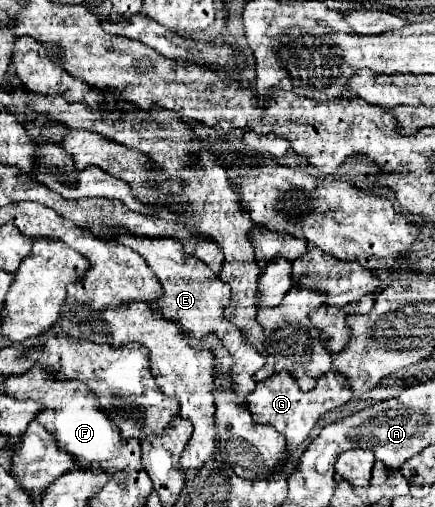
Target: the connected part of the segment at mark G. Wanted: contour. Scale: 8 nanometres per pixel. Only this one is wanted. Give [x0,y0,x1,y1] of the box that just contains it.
[248,371,350,461]

